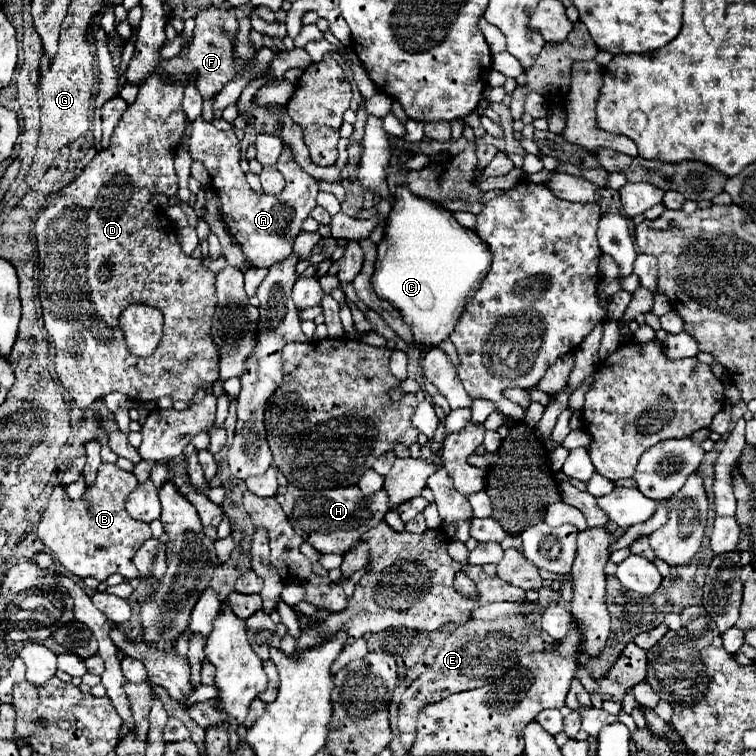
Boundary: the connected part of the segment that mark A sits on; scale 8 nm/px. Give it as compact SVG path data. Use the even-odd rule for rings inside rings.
M199 116L193 122L191 138L189 138L189 152L193 160L199 160L205 164L213 188L219 196L221 208L219 214L223 222L227 224L229 232L241 246L245 258L251 262L251 266L269 268L279 258L287 258L293 250L293 240L301 230L303 220L311 214L315 208L315 198L319 192L319 186L315 178L311 178L305 170L301 170L293 160L293 150L283 144L283 152L277 160L277 170L285 178L285 188L279 194L259 194L253 192L245 180L245 174L239 166L241 162L241 146L233 130L217 130L211 122L207 122L203 116Z

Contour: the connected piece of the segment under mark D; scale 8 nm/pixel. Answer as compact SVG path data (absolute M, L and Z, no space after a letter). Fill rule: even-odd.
M151 74L151 78L141 84L137 100L123 112L123 118L111 136L111 144L97 152L69 186L53 194L35 222L35 230L39 230L39 298L43 326L47 326L51 342L55 342L55 346L51 346L53 372L79 408L91 406L91 402L109 392L121 392L131 400L137 398L141 402L159 400L163 396L191 402L199 388L207 388L219 378L219 360L209 334L211 314L215 312L215 274L207 270L201 260L193 260L181 250L173 224L167 218L161 218L159 208L149 204L151 196L177 194L173 156L185 130L181 100L183 86L173 86L173 82L159 78L159 74ZM165 148L175 150L171 154L165 152ZM131 302L159 308L165 320L159 348L155 348L149 358L133 356L127 350L123 330L119 328L119 316ZM187 358L191 358L191 368L185 368Z

